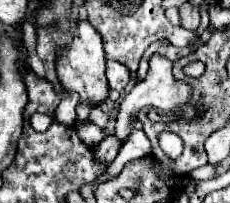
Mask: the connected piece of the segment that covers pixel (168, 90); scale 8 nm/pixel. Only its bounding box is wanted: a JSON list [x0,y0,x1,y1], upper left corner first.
[116,55,190,141]

